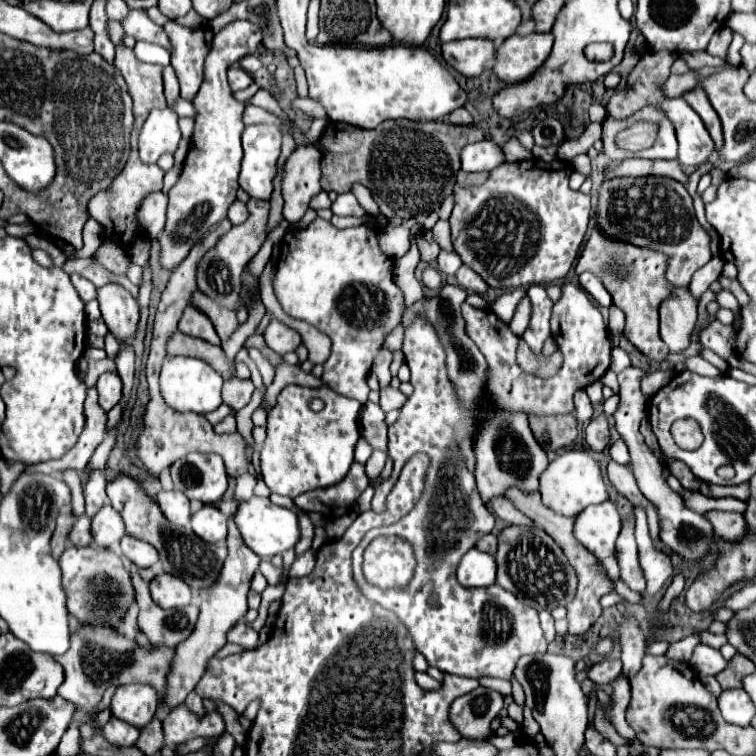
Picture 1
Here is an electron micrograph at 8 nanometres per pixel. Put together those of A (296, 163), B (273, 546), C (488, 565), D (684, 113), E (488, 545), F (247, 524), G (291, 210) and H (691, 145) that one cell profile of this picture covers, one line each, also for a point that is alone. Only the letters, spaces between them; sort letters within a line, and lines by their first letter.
A G
B F
C
D H
E

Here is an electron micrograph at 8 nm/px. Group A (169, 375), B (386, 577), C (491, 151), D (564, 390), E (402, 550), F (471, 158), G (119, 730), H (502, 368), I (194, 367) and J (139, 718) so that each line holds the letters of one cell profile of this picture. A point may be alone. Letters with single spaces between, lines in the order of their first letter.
A I
B E
C F
D H
G
J

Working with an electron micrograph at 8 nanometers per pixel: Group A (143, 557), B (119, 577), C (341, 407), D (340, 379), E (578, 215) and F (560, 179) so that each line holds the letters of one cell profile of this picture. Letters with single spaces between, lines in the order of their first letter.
A
B
C
D
E F

